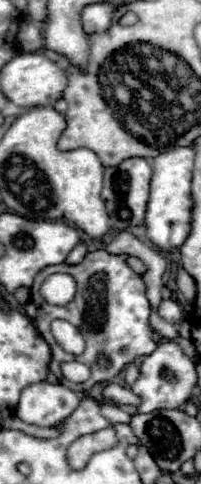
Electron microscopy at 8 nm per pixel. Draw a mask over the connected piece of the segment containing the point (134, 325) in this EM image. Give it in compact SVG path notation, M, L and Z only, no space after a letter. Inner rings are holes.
M97 249L97 251L91 251L85 255L83 263L79 265L67 265L67 263L61 263L61 265L51 265L51 267L45 267L33 281L33 287L31 287L31 301L35 303L37 307L37 317L33 319L35 327L41 331L43 339L49 343L51 347L51 353L53 353L53 361L51 361L51 373L61 381L61 385L73 389L73 391L89 391L95 383L105 383L105 381L111 381L115 375L121 373L121 369L135 361L137 357L143 357L143 355L149 355L153 353L153 349L157 347L157 343L153 341L151 337L151 331L149 331L149 313L151 313L151 305L147 301L147 295L145 295L145 285L143 285L143 279L141 275L137 275L129 263L127 263L129 255L125 253L119 253L119 255L113 255L105 249ZM55 271L61 271L61 273L69 273L75 277L77 281L77 295L75 299L67 305L67 307L55 307L55 305L49 305L41 295L39 295L39 287L43 283L45 277L49 277L51 273ZM53 319L67 319L69 323L73 323L81 335L85 337L85 351L75 357L75 355L67 355L53 339L51 331L49 331L49 325ZM99 353L105 353L109 355L111 359L111 367L109 369L101 369L97 363L95 363L95 357ZM65 361L81 361L85 363L89 369L91 369L91 377L85 381L85 383L71 383L63 377L61 373L61 363Z

